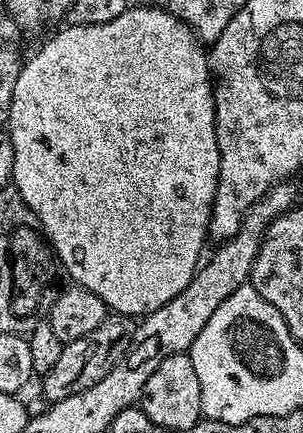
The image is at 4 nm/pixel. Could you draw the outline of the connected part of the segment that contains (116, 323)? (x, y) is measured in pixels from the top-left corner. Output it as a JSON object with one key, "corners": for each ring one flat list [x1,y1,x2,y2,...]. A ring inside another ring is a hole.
{"corners":[[107,315,104,323,100,323,100,327,96,327,94,330,88,331,88,335,75,341,65,342,60,351,60,360,52,367,52,371,48,371,41,378,42,393,47,397,45,400,53,403,68,399,68,395,88,391,88,387,100,383,100,379,104,379,104,375,108,375,108,371,112,371,112,367,116,367,116,363,120,363,124,351,128,351,134,338,135,328,136,321,133,317]]}

